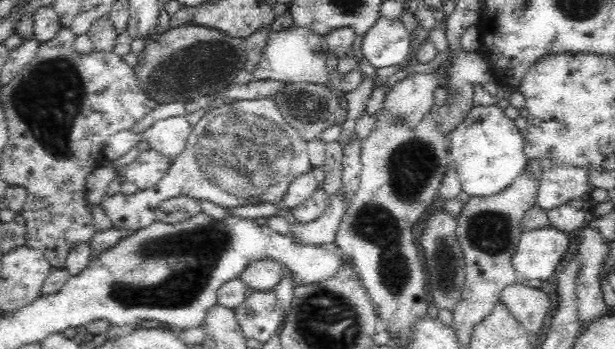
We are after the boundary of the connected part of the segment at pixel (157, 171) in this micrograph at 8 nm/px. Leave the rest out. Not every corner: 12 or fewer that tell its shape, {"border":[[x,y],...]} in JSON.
{"border":[[153,149],[126,168],[126,181],[152,187],[169,168]]}

